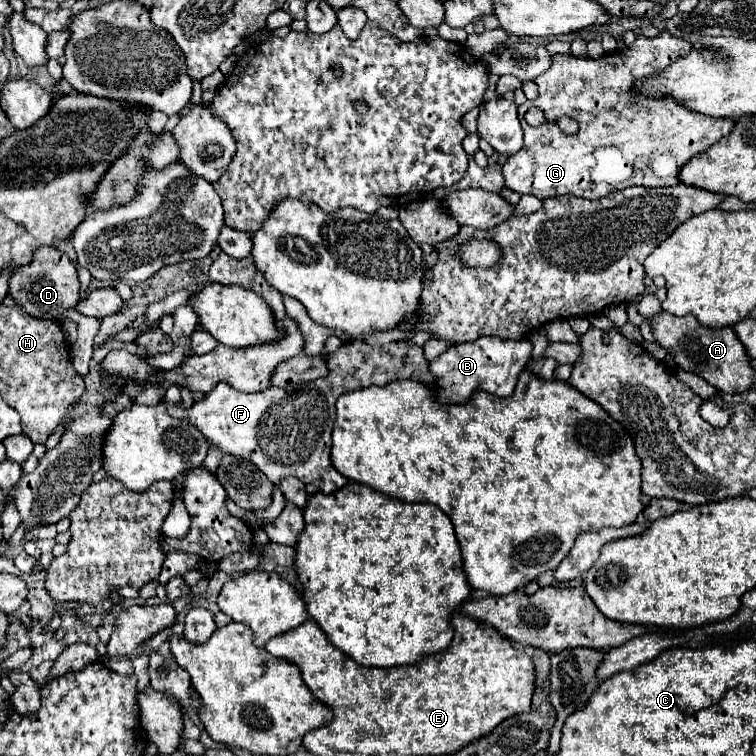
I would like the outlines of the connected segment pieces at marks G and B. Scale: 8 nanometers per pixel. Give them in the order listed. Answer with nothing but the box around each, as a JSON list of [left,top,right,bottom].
[[504,32,732,200],[430,338,532,404]]

